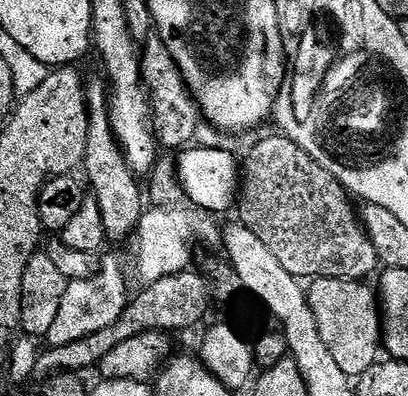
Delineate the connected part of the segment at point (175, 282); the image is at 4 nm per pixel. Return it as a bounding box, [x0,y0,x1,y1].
[36,269,210,379]

